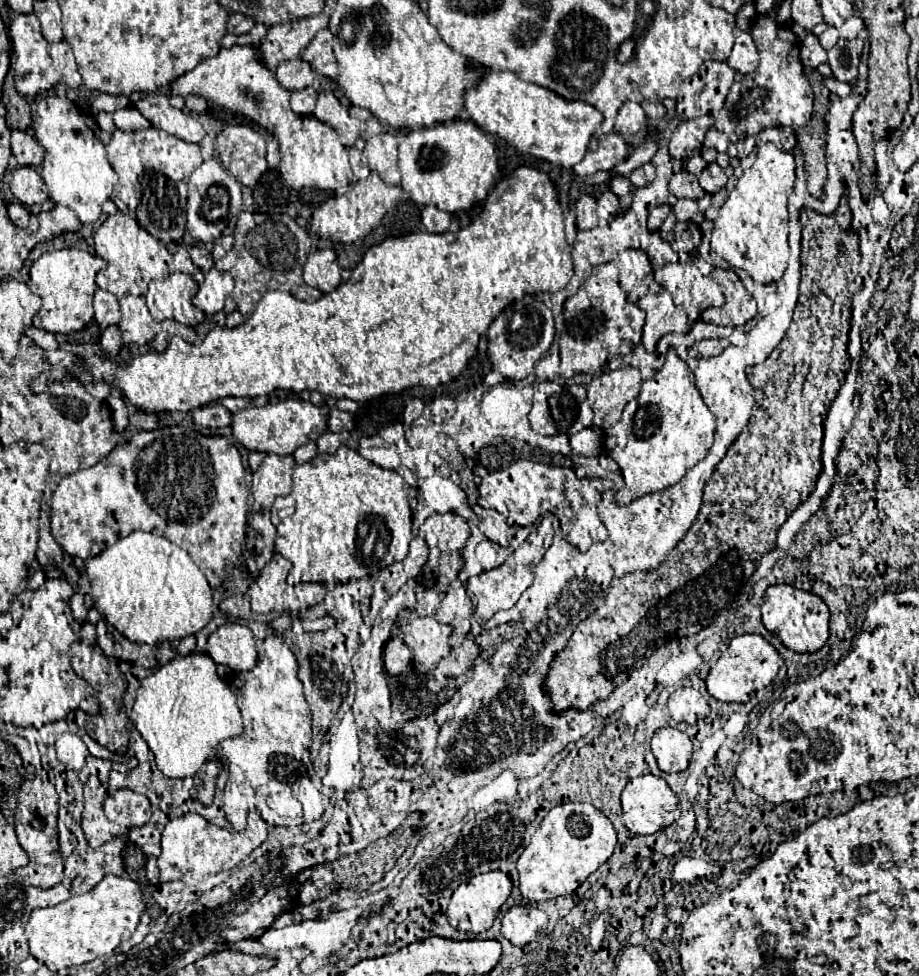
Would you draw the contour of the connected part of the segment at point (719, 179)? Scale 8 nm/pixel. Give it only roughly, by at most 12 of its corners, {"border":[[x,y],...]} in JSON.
{"border":[[708,163],[698,175],[706,193],[726,185],[726,175],[716,163]]}

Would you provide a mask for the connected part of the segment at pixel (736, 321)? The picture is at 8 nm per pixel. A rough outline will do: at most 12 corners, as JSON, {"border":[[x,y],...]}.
{"border":[[716,267],[726,301],[704,321],[736,327],[756,315],[756,303],[736,275]]}

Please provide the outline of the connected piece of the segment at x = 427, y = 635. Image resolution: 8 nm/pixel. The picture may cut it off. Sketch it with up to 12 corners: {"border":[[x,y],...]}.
{"border":[[434,617],[404,625],[414,667],[430,673],[450,651],[450,627]]}

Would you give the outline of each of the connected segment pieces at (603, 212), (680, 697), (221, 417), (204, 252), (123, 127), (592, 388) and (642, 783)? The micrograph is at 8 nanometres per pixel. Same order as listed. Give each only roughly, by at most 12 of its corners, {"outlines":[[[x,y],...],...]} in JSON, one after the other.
{"outlines":[[[602,193],[594,213],[602,219],[618,211],[618,197]],[[692,687],[668,697],[668,715],[676,723],[696,723],[708,705]],[[220,403],[194,409],[204,429],[228,427],[232,415]],[[202,245],[190,249],[194,265],[202,271],[214,265],[210,251]],[[136,107],[118,109],[112,121],[118,131],[148,129]],[[636,367],[590,381],[594,425],[610,427],[640,393]],[[652,773],[630,779],[622,823],[656,833],[680,815],[668,783]]]}

